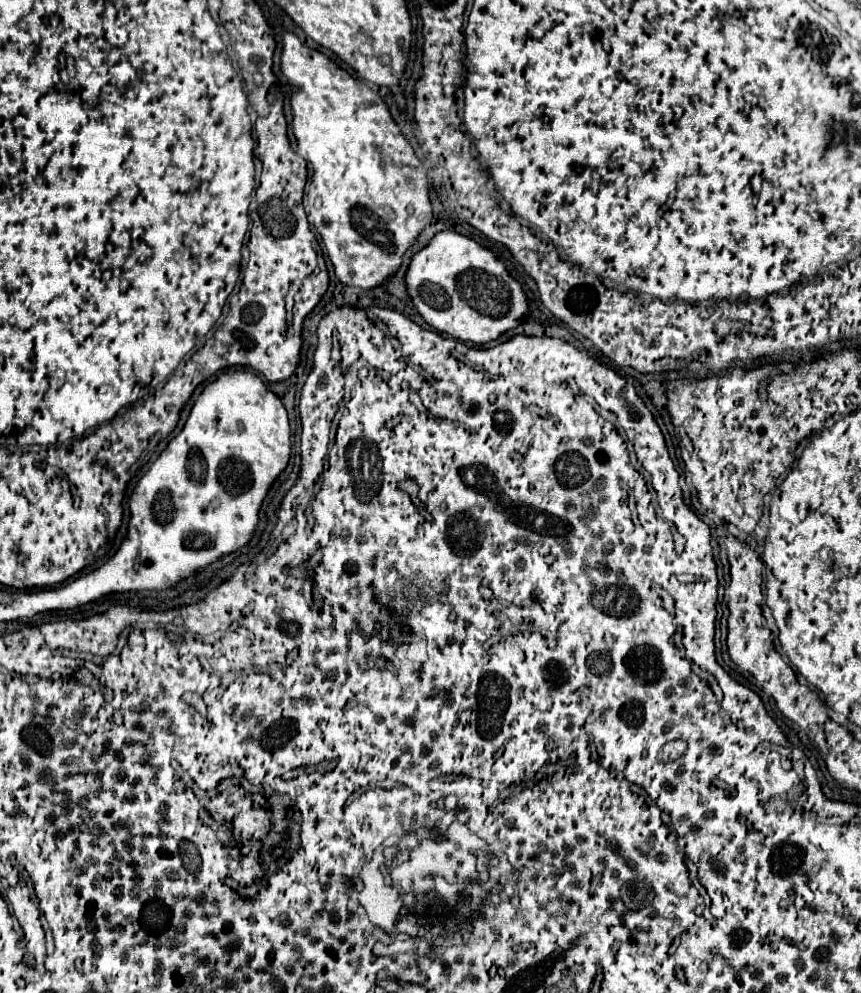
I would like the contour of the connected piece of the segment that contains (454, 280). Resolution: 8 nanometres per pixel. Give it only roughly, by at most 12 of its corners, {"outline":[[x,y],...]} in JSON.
{"outline":[[451,230],[411,258],[423,320],[489,344],[529,314],[489,248]]}

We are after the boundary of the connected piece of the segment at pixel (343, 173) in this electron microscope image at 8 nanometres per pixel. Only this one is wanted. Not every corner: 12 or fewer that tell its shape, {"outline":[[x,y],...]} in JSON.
{"outline":[[295,34],[307,216],[345,286],[393,278],[433,220],[385,102]]}

